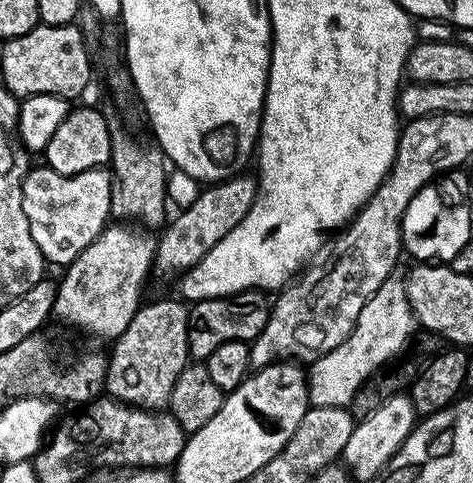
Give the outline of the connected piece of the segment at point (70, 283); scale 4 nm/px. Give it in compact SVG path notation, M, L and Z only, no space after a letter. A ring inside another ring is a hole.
M109 225L104 231L75 257L65 268L65 276L57 283L57 296L53 306L53 315L63 322L78 327L81 331L90 331L93 335L102 335L106 341L115 340L131 325L137 308L142 306L141 290L145 287L145 278L150 278L153 255L157 252L157 239L154 232L141 225Z

